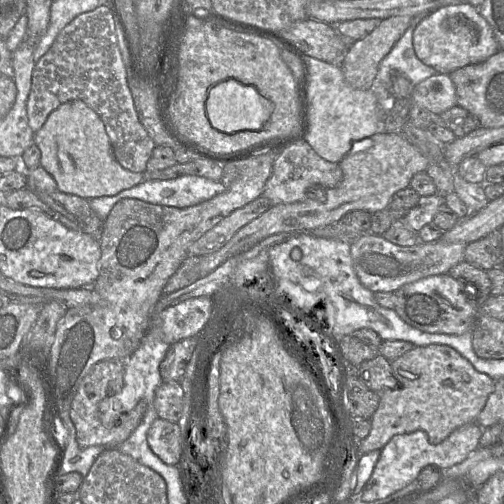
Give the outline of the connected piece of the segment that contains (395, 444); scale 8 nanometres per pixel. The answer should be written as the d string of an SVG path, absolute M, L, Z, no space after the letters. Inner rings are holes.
M474 422L455 429L438 445L430 444L427 433L422 430L395 435L381 450L374 471L362 490L362 500L373 502L387 498L415 481L426 466L436 466L440 470L446 470L460 464L479 448L482 434L483 428Z

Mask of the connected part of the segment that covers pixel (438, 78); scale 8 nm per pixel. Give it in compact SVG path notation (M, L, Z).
M436 74L414 85L410 99L413 105L441 115L457 105L456 87L448 74Z

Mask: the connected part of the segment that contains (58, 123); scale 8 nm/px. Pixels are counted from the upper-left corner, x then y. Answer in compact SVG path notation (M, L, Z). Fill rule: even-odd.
M81 100L67 101L52 111L41 129L35 133L34 138L41 153L40 166L55 179L57 189L61 192L85 199L114 196L125 189L140 184L144 180L144 173L131 172L118 163L101 118Z

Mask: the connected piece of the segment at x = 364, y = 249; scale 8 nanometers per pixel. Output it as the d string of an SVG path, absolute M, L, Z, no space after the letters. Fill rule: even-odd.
M372 234L364 235L350 245L354 270L362 283L373 293L396 292L402 286L420 279L448 274L449 270L464 261L467 244L436 241L410 247L398 246Z

